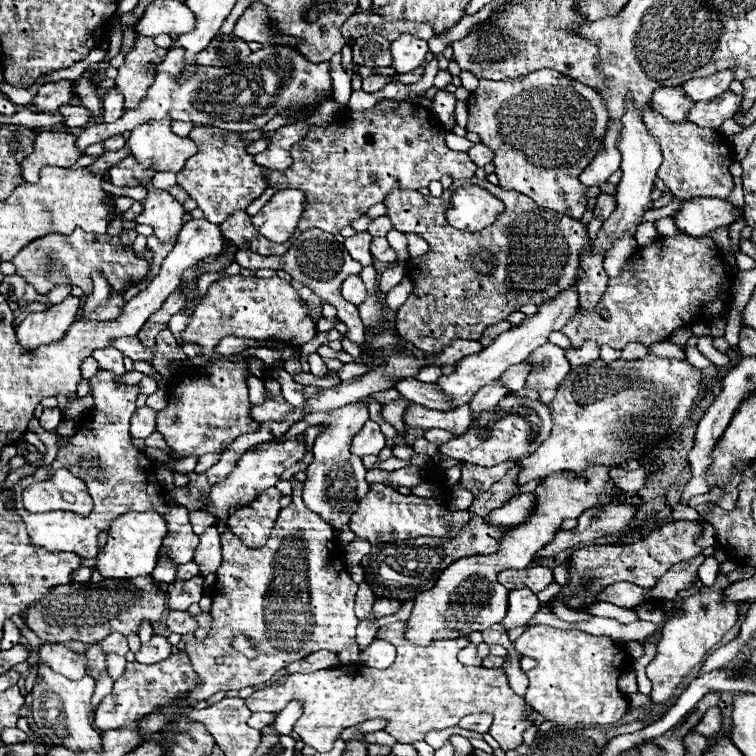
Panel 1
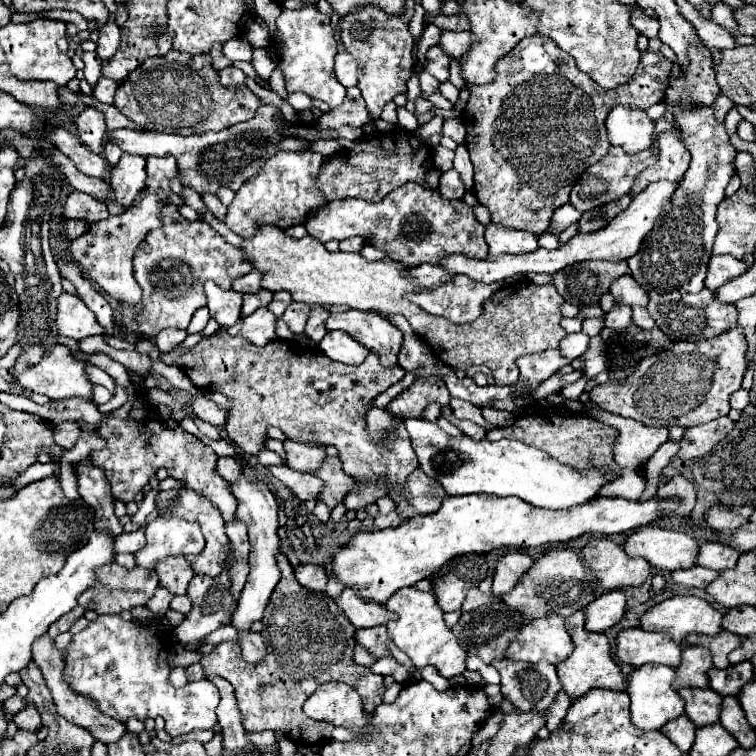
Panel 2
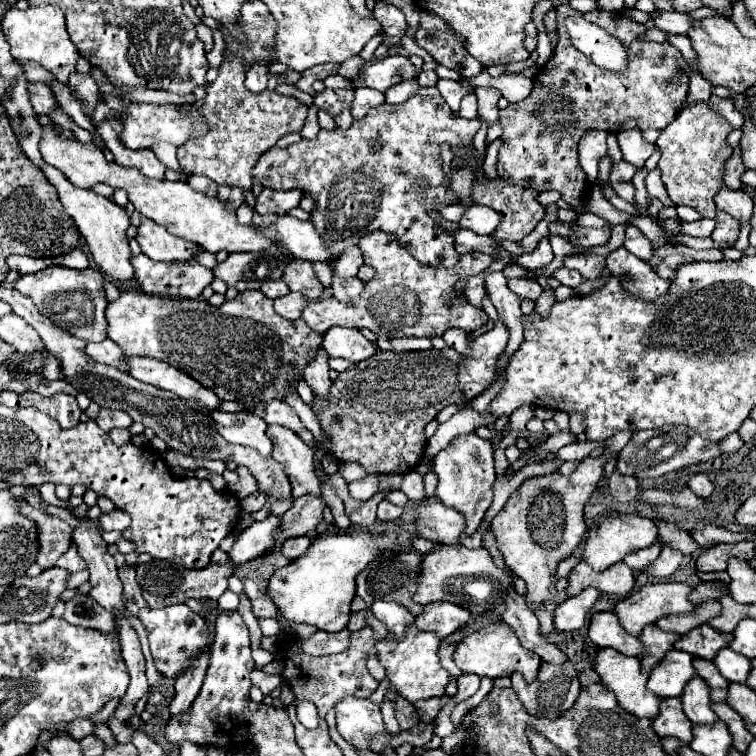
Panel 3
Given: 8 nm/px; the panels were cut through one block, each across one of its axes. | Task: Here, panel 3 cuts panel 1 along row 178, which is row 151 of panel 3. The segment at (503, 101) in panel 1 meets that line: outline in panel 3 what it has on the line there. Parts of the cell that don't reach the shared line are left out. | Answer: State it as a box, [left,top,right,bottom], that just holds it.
[496,4,692,206]

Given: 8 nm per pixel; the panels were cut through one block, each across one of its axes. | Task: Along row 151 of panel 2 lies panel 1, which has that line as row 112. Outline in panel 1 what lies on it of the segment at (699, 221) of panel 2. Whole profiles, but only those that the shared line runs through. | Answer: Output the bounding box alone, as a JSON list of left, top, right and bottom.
[688,94,742,130]

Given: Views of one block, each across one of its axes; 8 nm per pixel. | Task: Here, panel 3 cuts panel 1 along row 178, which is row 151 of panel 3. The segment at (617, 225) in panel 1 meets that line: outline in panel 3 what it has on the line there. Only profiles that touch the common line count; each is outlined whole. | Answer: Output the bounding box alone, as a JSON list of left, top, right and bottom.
[618,130,654,168]

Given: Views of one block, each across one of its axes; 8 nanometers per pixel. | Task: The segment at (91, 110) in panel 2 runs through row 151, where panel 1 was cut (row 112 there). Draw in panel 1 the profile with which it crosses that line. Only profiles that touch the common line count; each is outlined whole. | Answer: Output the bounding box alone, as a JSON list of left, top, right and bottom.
[74,82,103,116]

